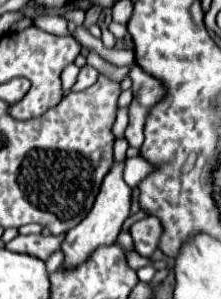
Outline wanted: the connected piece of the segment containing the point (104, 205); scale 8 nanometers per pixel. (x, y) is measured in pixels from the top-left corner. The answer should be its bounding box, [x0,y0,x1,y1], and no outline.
[60,164,132,268]

